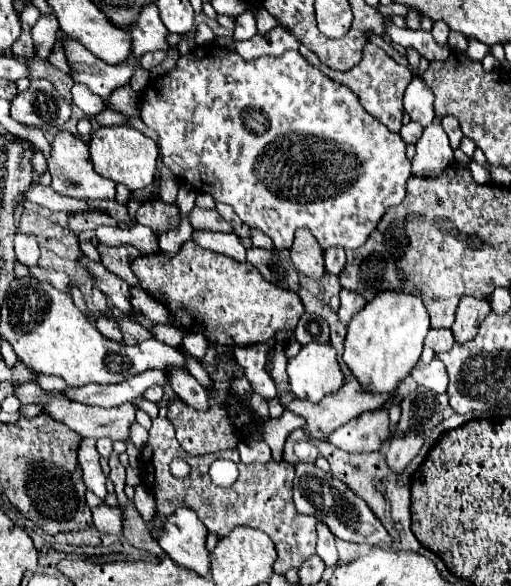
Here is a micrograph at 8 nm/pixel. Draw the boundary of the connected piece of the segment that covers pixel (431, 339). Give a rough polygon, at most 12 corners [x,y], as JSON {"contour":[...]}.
{"contour":[[430,330],[426,346],[434,352],[446,352],[454,344],[452,330]]}

